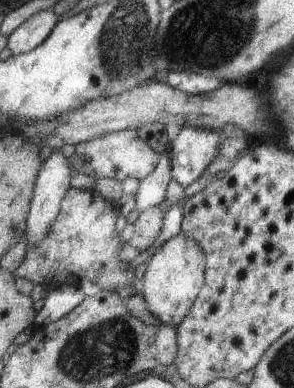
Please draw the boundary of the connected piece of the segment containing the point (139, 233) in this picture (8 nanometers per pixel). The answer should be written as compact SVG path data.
M161 205L141 211L133 223L134 234L127 243L142 250L145 250L150 245L152 246L153 242L161 234L165 213Z

